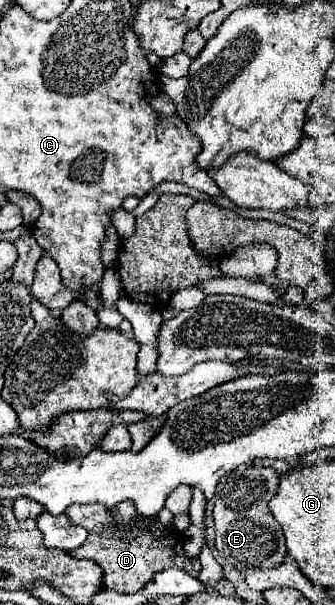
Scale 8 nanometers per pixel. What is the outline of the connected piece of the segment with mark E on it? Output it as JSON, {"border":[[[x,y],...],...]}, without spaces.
{"border":[[[248,467],[244,471],[230,471],[226,473],[226,483],[216,497],[214,503],[214,527],[216,527],[216,551],[236,569],[248,567],[276,567],[286,557],[286,537],[278,521],[268,511],[268,501],[276,495],[278,489],[278,473],[266,467]]]}

